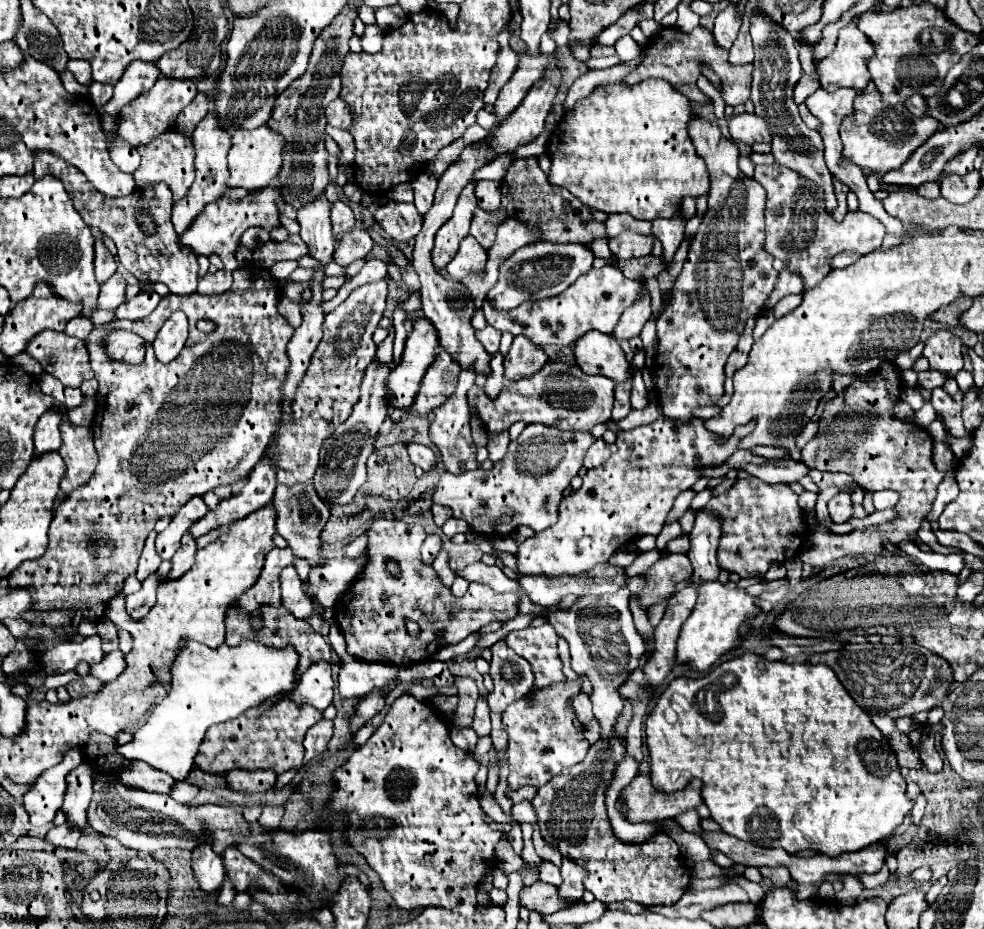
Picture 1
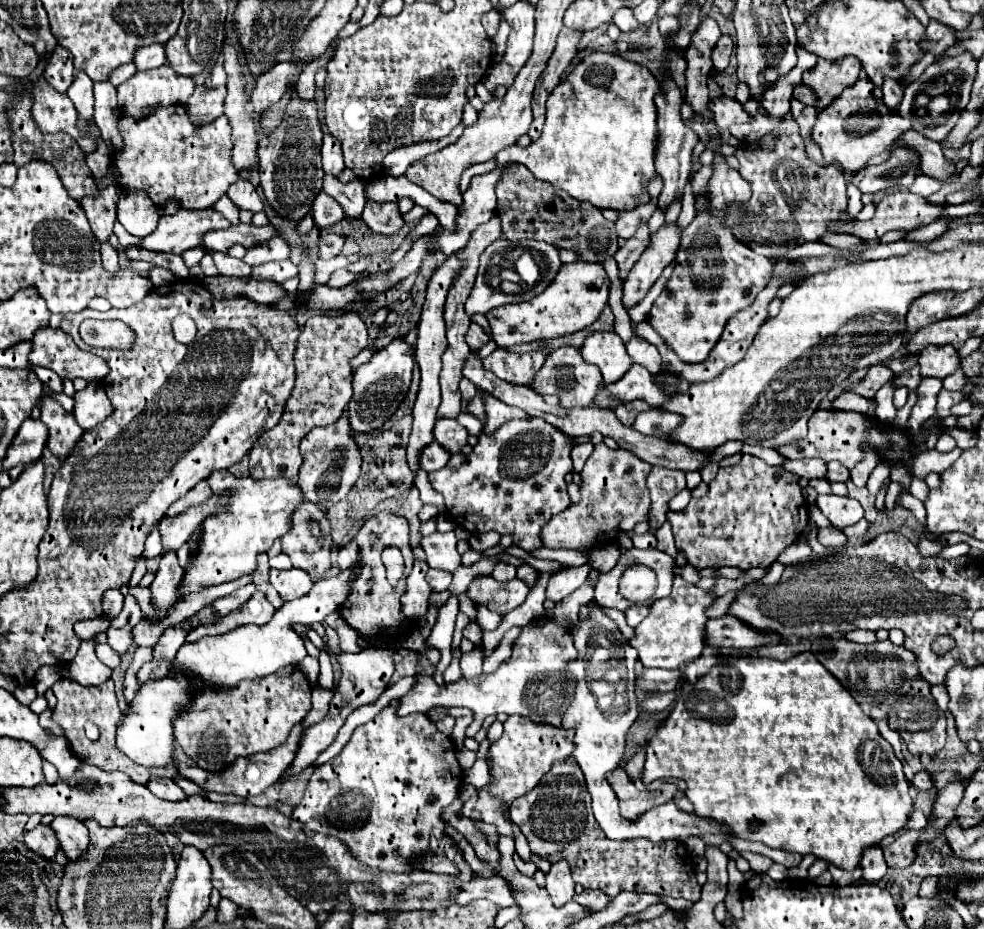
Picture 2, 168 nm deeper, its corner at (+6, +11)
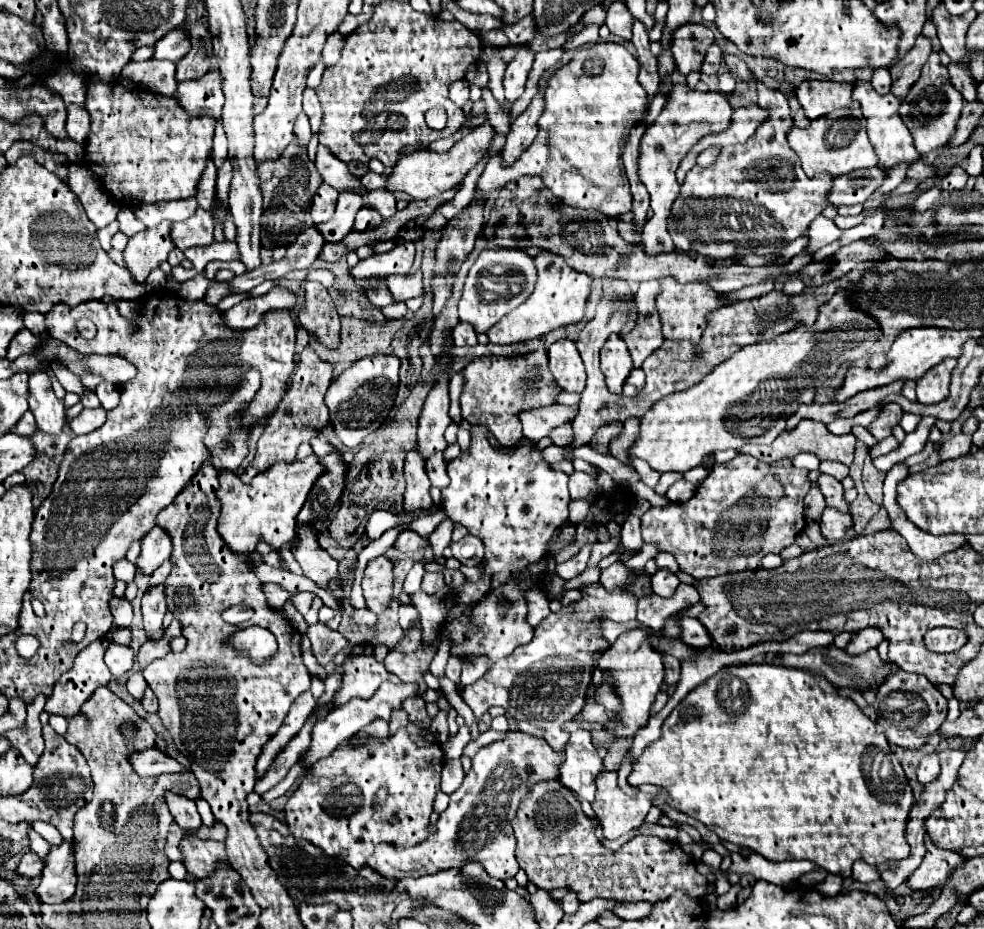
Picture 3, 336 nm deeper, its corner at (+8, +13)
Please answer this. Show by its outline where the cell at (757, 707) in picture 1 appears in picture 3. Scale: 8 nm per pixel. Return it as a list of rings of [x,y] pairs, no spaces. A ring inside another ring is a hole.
[[[759,663],[759,665],[731,665],[719,671],[715,677],[705,681],[701,687],[691,691],[689,703],[683,699],[677,707],[681,715],[693,717],[667,717],[663,723],[663,735],[653,741],[645,753],[633,765],[629,775],[631,785],[653,783],[663,785],[669,791],[669,807],[687,813],[689,817],[705,823],[711,831],[715,831],[721,839],[731,841],[739,847],[747,847],[769,861],[793,861],[793,859],[809,859],[829,873],[841,873],[843,877],[851,875],[851,865],[857,859],[863,859],[871,865],[881,865],[889,861],[901,861],[909,855],[909,843],[905,839],[905,827],[909,819],[909,811],[913,807],[913,791],[907,783],[907,777],[895,759],[895,755],[887,747],[887,739],[883,733],[877,733],[875,723],[863,715],[863,711],[849,699],[841,697],[839,689],[821,675],[821,679],[807,669],[793,669],[783,665]]]

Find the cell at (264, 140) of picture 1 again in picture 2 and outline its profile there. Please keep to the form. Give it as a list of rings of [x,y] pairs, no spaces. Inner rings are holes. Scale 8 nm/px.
[[[169,105],[155,109],[143,121],[121,115],[117,127],[123,137],[121,151],[113,155],[119,185],[127,191],[147,191],[155,205],[177,201],[183,209],[207,209],[239,177],[231,165],[231,127],[225,115],[209,125],[195,127],[183,111],[183,105]]]

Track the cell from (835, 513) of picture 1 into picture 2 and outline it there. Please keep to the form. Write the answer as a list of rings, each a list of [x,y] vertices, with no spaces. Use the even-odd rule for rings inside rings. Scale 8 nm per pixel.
[[[819,495],[817,505],[823,511],[823,515],[831,521],[831,525],[839,531],[843,531],[849,525],[855,525],[863,517],[863,507],[851,497]]]

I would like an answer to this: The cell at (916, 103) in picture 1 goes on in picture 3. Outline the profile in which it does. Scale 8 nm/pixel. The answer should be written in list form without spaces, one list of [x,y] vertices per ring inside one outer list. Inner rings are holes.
[[[875,71],[873,73],[873,79],[871,79],[871,85],[881,95],[889,93],[891,91],[891,75],[889,75],[889,71]]]

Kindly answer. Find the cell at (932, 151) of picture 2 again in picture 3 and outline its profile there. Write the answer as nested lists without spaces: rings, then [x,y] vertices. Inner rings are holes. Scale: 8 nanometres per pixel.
[[[855,81],[855,91],[853,91],[853,99],[857,99],[861,103],[863,115],[867,119],[867,133],[869,133],[869,141],[877,153],[879,165],[885,169],[897,167],[901,163],[905,165],[913,165],[921,159],[921,153],[915,149],[913,145],[913,135],[907,131],[905,123],[899,117],[899,107],[901,107],[901,99],[891,92],[887,95],[879,95],[871,83],[859,83]]]

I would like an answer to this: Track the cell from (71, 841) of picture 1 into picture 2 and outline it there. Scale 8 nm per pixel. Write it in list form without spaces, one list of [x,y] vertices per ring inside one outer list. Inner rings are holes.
[[[37,825],[33,831],[27,831],[25,833],[25,847],[35,851],[35,855],[39,855],[43,859],[49,859],[49,861],[59,851],[57,837],[53,835],[49,825]]]

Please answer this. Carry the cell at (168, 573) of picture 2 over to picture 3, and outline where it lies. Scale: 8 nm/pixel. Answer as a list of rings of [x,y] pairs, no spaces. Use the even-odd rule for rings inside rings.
[[[165,585],[149,587],[147,593],[141,599],[141,613],[143,613],[143,625],[149,639],[161,639],[163,637],[163,617],[167,613],[167,601],[165,601]]]

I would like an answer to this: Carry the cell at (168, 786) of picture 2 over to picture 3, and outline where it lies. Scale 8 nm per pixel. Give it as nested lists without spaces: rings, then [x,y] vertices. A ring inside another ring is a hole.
[[[167,791],[165,795],[167,795],[165,799],[169,805],[169,811],[181,829],[195,829],[201,825],[201,817],[197,813],[193,799],[187,799],[185,795],[175,793],[175,791]]]

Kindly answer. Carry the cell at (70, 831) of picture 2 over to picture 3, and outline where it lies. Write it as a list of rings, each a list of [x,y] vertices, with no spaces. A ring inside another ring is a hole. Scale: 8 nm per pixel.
[[[63,841],[59,847],[51,845],[41,875],[43,877],[37,887],[37,895],[41,897],[43,903],[61,903],[73,897],[77,885],[77,873],[75,873],[75,853],[71,841]]]

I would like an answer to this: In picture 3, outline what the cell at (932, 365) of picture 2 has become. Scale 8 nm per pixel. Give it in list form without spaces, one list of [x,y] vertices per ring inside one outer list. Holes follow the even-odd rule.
[[[943,359],[931,371],[927,371],[923,377],[917,381],[917,399],[919,403],[939,403],[949,395],[949,381],[951,381],[951,371],[955,367],[955,359]]]

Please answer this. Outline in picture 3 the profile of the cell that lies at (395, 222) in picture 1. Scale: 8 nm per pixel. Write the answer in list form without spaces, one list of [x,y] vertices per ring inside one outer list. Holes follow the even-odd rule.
[[[361,207],[359,213],[357,213],[357,219],[355,219],[355,229],[357,231],[367,231],[371,227],[377,227],[383,223],[383,215],[373,209],[373,207]]]

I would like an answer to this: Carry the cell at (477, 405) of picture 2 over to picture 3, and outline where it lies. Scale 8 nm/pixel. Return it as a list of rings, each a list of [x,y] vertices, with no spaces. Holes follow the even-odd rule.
[[[543,349],[517,355],[517,357],[495,357],[485,355],[473,359],[465,369],[465,387],[461,393],[463,419],[471,425],[487,425],[499,443],[515,443],[521,437],[521,423],[517,419],[519,411],[537,409],[555,403],[555,395],[561,391],[551,379],[547,367],[547,353]]]

